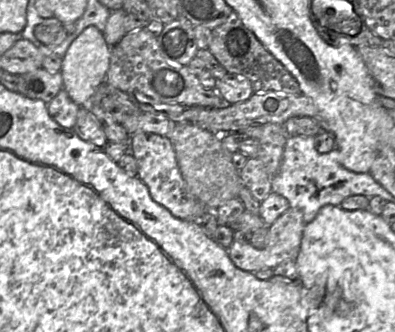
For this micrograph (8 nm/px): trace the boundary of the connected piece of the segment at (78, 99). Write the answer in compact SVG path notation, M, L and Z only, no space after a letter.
M87 26L69 45L62 57L61 74L63 89L78 106L88 105L89 99L105 81L110 64L111 47L106 43L103 32L96 26Z

